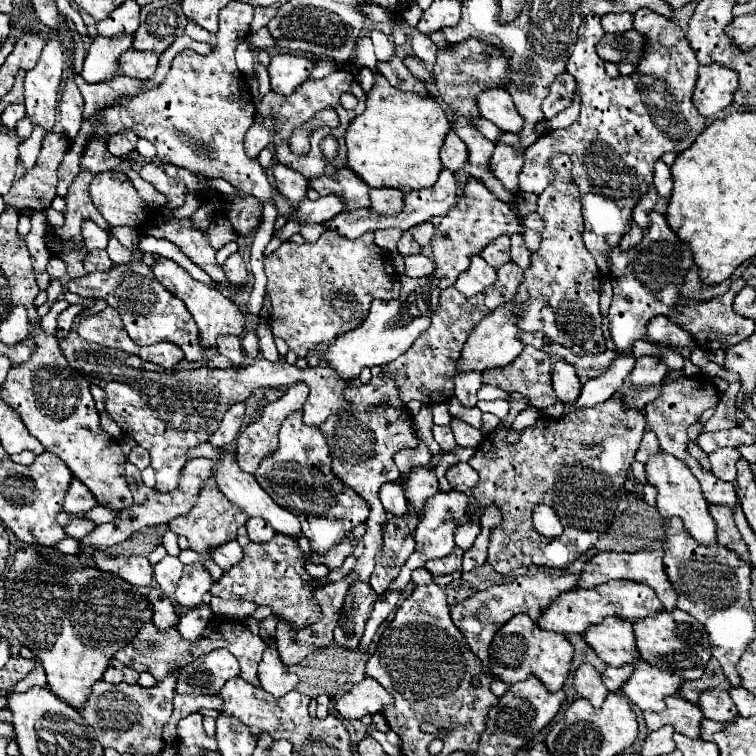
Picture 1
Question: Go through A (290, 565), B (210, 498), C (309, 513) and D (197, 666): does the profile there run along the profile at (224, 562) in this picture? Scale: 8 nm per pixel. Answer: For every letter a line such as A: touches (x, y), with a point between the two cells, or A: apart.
A: touches (237, 562)
B: touches (220, 544)
C: apart
D: apart

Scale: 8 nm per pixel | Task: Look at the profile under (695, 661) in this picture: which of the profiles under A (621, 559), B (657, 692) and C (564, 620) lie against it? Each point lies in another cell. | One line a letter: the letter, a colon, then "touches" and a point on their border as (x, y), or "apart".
A: touches (668, 609)
B: touches (662, 669)
C: touches (648, 615)

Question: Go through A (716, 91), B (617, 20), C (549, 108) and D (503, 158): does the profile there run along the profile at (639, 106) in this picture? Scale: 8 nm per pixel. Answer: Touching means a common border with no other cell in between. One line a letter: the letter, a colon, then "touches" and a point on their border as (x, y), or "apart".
A: touches (691, 96)
B: touches (601, 25)
C: touches (574, 78)
D: touches (520, 169)

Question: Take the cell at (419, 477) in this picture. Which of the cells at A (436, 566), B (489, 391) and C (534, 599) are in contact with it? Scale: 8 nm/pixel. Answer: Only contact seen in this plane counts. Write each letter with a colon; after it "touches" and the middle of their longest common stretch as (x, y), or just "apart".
A: apart
B: apart
C: apart

